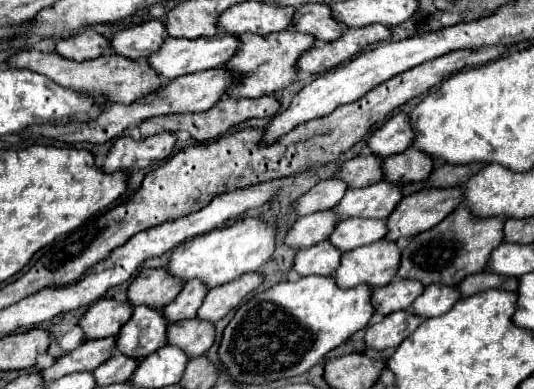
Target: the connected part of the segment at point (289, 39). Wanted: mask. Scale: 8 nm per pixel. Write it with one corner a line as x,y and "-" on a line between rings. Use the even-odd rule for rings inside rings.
292,28
268,34
260,38
258,34
242,34
240,46
236,48
236,54
224,62
224,70
228,70
234,76
232,86
228,88
230,98
258,98
266,94
274,94
282,88
286,88
292,80
296,80
296,62
302,56
304,50
314,46
316,40
310,34
300,34

